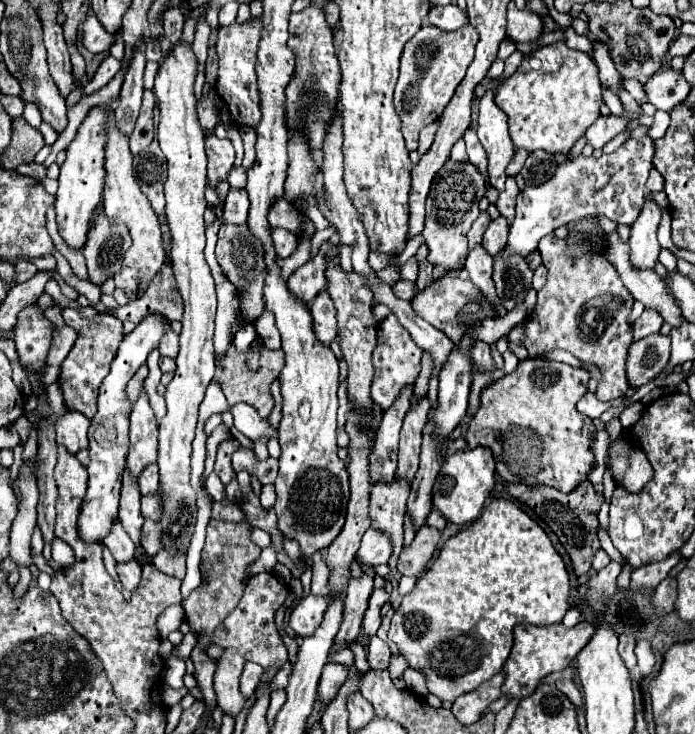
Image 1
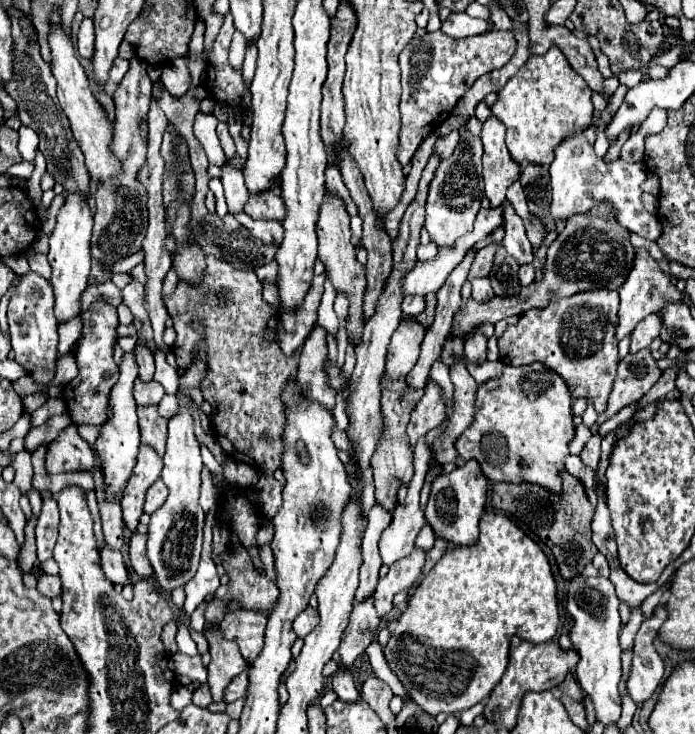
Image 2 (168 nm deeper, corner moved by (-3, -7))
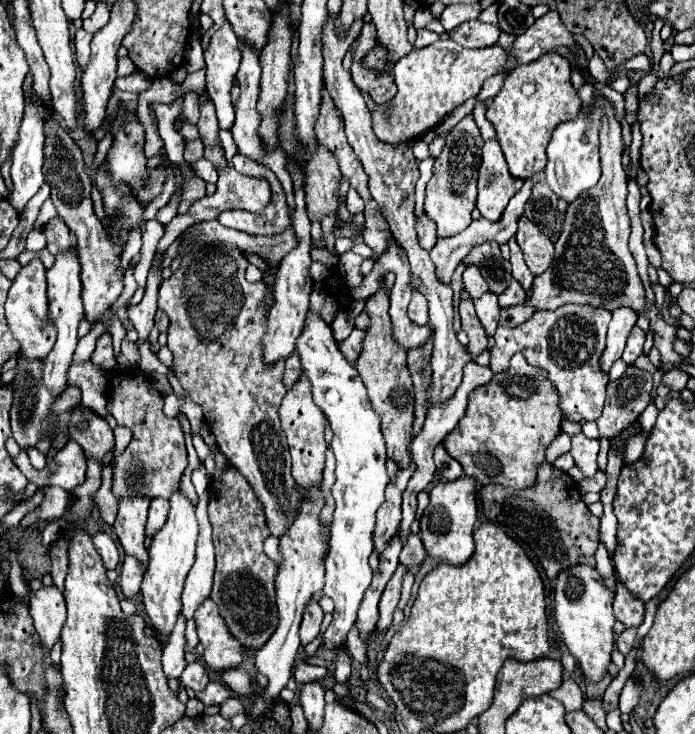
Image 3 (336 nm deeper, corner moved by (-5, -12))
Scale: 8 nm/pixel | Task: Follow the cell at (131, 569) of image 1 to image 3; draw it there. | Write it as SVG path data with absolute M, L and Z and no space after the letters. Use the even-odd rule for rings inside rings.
M97 532L97 534L93 536L93 544L95 544L99 556L103 558L105 568L115 570L117 564L119 564L119 552L117 552L117 546L115 546L113 538L111 538L109 534L105 534L105 532Z

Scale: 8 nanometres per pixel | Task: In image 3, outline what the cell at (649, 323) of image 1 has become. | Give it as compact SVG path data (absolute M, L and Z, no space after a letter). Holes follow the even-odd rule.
M633 326L631 334L629 334L629 338L627 338L627 346L625 346L625 350L623 350L623 356L621 356L621 358L625 360L625 364L633 364L635 358L643 354L643 342L645 342L643 330L641 330L639 326Z

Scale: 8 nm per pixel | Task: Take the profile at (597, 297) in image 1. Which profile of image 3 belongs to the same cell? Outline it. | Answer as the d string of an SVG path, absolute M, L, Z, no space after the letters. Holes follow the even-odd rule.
M565 304L557 310L541 310L531 320L515 328L499 326L489 368L503 372L515 352L523 352L531 366L547 370L547 378L559 392L559 408L563 412L579 412L585 420L597 420L603 412L605 386L609 376L599 372L599 356L603 354L607 324L611 314L605 308Z

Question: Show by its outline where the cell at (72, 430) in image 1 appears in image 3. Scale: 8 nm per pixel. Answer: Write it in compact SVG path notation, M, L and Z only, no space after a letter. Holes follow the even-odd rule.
M69 440L67 446L59 450L49 466L45 466L41 472L31 466L27 452L19 452L19 456L13 458L13 464L25 474L29 482L35 482L37 486L59 486L67 492L83 484L87 470L85 454L79 444L73 444L73 440Z

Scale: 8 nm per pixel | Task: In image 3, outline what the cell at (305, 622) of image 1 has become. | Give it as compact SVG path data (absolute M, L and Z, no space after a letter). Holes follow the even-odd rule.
M309 600L307 610L303 612L303 622L301 622L301 630L299 630L299 636L301 636L301 644L309 644L311 640L315 640L315 636L319 634L319 628L321 628L321 622L323 622L323 610L319 606L319 602L315 600Z

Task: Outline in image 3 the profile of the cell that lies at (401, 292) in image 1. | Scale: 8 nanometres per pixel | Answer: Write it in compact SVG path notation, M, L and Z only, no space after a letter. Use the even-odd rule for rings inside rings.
M413 292L413 298L409 302L409 318L415 324L427 324L429 320L429 312L427 312L427 300L423 294Z

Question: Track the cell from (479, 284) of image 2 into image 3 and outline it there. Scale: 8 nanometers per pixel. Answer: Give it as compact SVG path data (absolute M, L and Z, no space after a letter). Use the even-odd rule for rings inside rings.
M493 292L483 294L479 300L475 300L475 310L487 336L493 336L497 328L497 320L499 320L499 310L501 310L497 304L497 296Z

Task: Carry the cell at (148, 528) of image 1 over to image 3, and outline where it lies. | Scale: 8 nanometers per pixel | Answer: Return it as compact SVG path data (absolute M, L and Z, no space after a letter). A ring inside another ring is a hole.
M125 556L123 564L121 564L121 572L119 572L119 588L127 600L131 600L139 594L141 578L143 578L143 568L139 568L139 564L135 564L135 560L131 560L131 556Z

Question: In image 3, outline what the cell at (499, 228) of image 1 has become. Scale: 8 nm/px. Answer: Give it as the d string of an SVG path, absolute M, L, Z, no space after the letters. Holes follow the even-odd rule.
M467 266L463 272L463 282L465 282L465 290L469 292L469 296L473 300L477 300L479 296L483 296L485 292L489 292L487 282L483 280L483 276L479 274L479 268L475 266Z

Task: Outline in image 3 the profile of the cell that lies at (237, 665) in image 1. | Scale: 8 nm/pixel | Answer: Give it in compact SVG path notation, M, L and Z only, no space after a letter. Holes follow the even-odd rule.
M207 598L195 612L195 626L199 642L203 644L205 662L213 672L235 668L241 664L241 644L229 634L211 598Z

